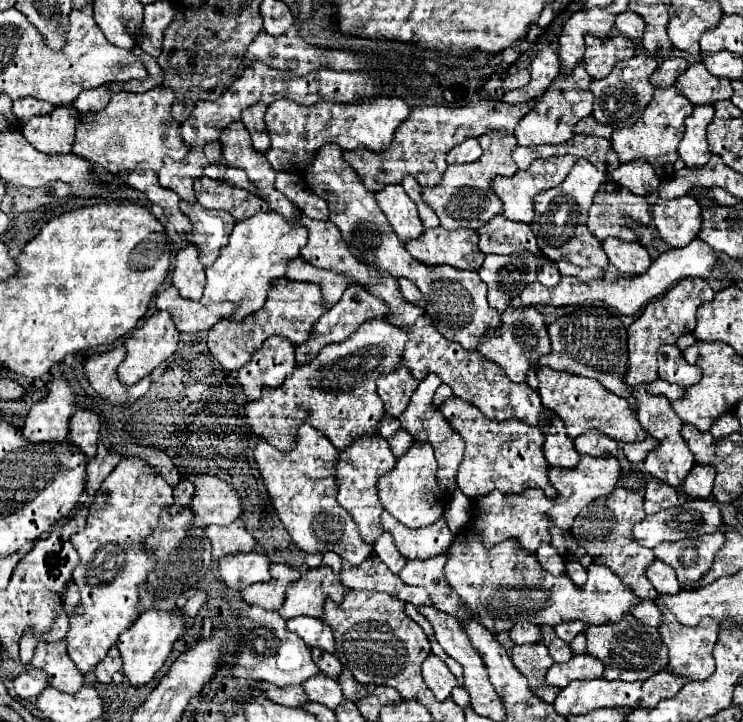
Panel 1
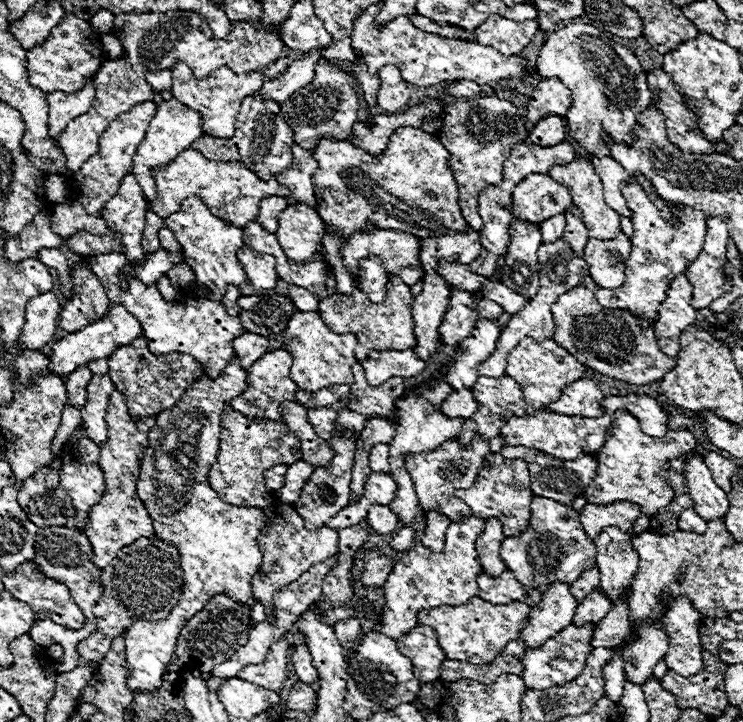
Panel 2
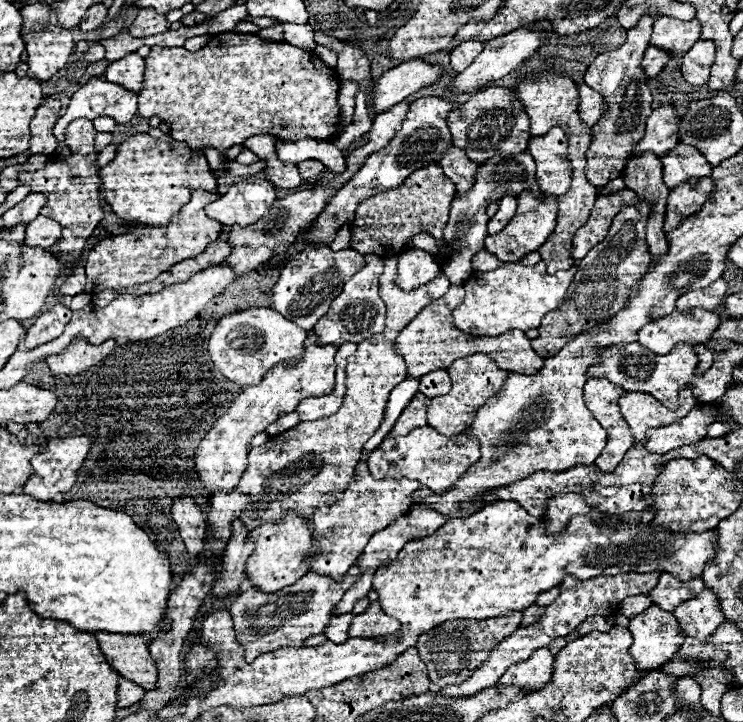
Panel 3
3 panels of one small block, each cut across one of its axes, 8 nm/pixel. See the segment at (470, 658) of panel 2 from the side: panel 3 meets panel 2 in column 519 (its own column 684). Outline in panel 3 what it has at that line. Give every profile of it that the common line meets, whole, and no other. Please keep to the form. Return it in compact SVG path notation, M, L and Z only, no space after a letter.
M704 588L696 598L682 602L672 614L676 616L686 638L696 638L702 642L708 640L726 620L720 600L710 588Z

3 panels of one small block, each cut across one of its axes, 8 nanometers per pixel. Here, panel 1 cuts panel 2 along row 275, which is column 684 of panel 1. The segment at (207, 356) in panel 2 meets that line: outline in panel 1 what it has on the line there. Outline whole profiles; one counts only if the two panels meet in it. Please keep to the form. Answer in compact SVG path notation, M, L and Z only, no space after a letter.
M676 86L656 88L654 98L648 104L648 108L644 110L644 114L640 116L640 120L630 128L620 128L620 130L612 132L612 148L618 152L620 162L626 164L630 160L644 158L656 168L656 174L662 180L672 176L672 172L674 172L672 166L678 160L676 150L678 150L678 144L684 134L684 118L690 116L692 110L694 110L694 104L690 100L686 100L686 96L680 94Z

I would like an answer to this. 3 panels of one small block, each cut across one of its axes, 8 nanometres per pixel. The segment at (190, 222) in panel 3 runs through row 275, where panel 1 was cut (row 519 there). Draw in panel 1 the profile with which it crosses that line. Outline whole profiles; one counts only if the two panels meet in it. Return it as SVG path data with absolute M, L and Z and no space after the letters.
M138 456L122 458L120 464L102 482L90 502L86 528L72 534L72 544L80 554L80 566L74 570L74 582L80 588L80 608L66 634L68 654L80 672L92 670L116 644L120 632L128 630L138 616L140 584L156 566L156 558L144 546L144 540L156 528L160 514L174 500L172 486Z

